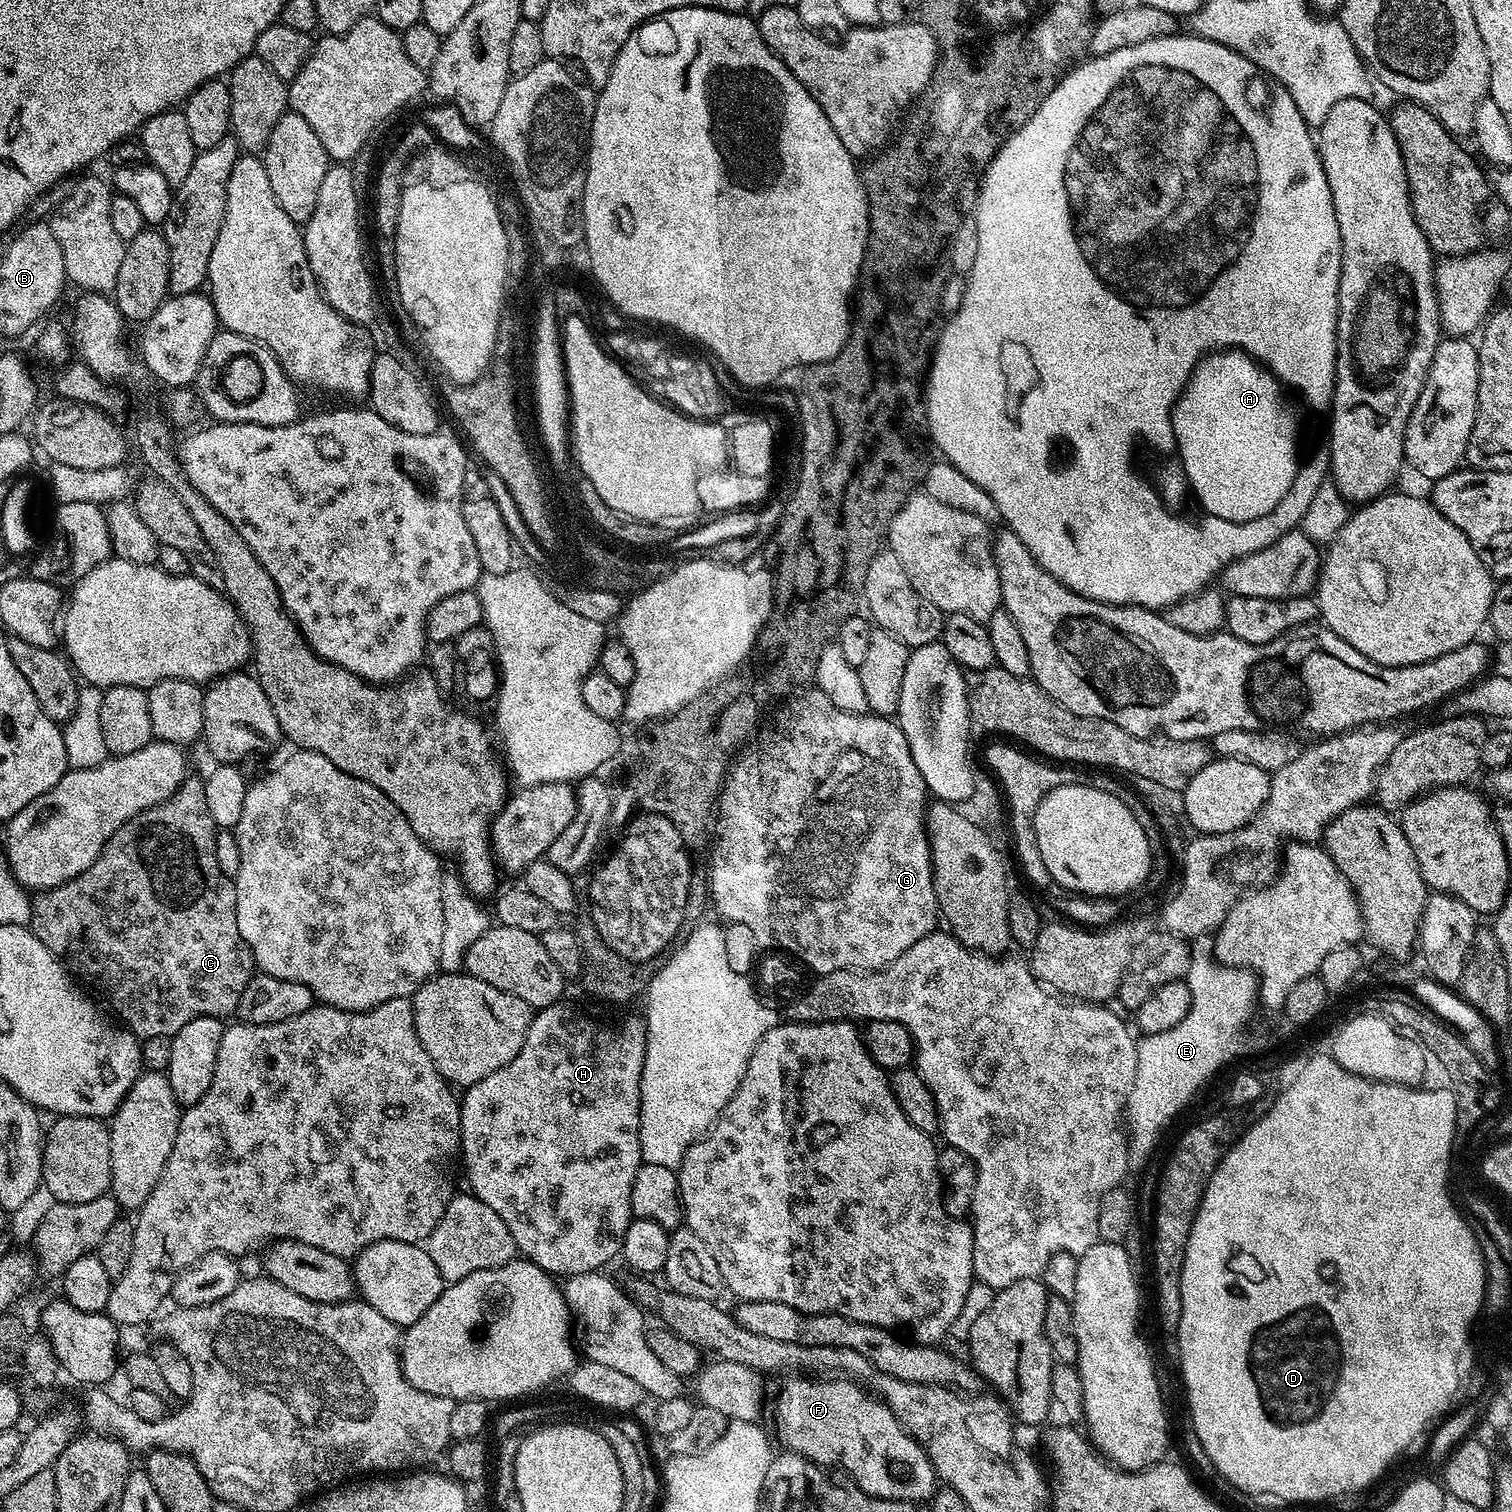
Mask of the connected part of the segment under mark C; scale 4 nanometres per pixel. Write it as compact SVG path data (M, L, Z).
M189 775L173 796L166 798L158 806L140 812L130 822L126 822L106 842L102 854L78 878L70 878L57 888L48 888L45 892L35 893L32 901L31 930L36 937L60 959L73 977L79 978L89 989L97 988L108 999L108 1004L121 1016L129 1032L133 1032L141 1041L159 1035L172 1037L186 1022L203 1016L231 1017L238 1006L238 998L242 998L242 990L252 981L254 961L250 946L242 938L238 930L238 914L236 913L236 885L233 877L222 874L218 866L218 858L214 854L214 842L217 834L214 818L210 818L210 810L206 810L206 790L204 780Z

